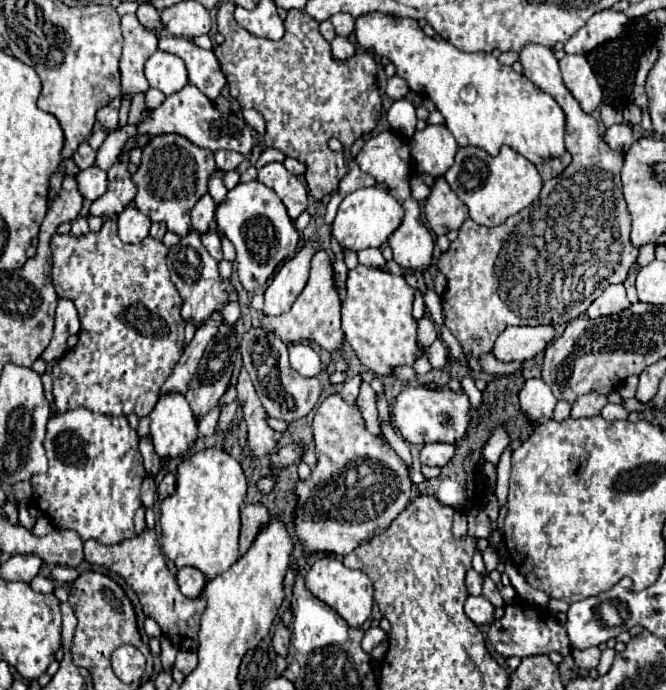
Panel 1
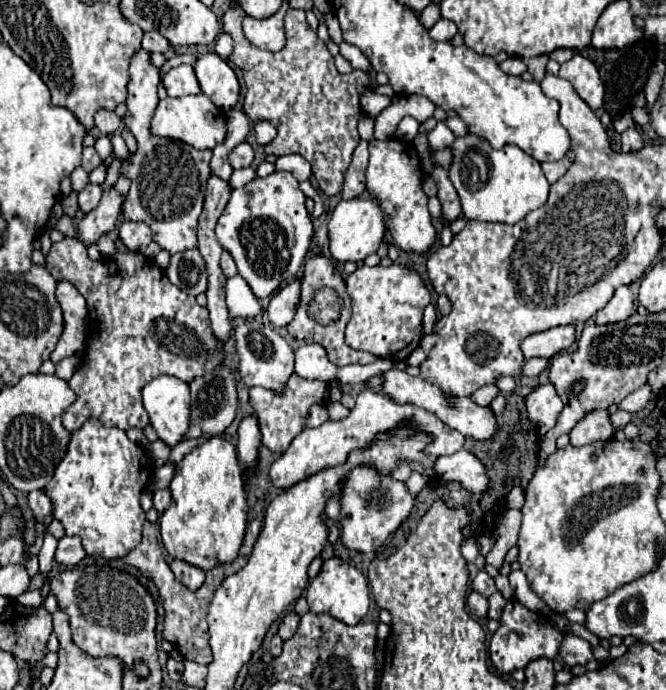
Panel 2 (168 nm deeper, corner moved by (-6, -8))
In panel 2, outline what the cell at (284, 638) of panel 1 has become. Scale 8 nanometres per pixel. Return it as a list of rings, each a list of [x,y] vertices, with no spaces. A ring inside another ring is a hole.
[[[293,610],[287,612],[287,614],[283,616],[281,624],[279,624],[279,636],[281,636],[283,640],[289,640],[289,638],[295,634],[295,630],[297,630],[299,620],[301,620],[301,616],[299,616],[297,612],[293,612]]]

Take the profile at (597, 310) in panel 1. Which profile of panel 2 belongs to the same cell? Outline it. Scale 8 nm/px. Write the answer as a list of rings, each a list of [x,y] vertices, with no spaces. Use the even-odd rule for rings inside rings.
[[[619,286],[613,298],[609,300],[609,304],[595,314],[595,322],[613,324],[613,322],[627,320],[635,312],[633,306],[635,306],[635,294],[629,290],[629,286]]]

